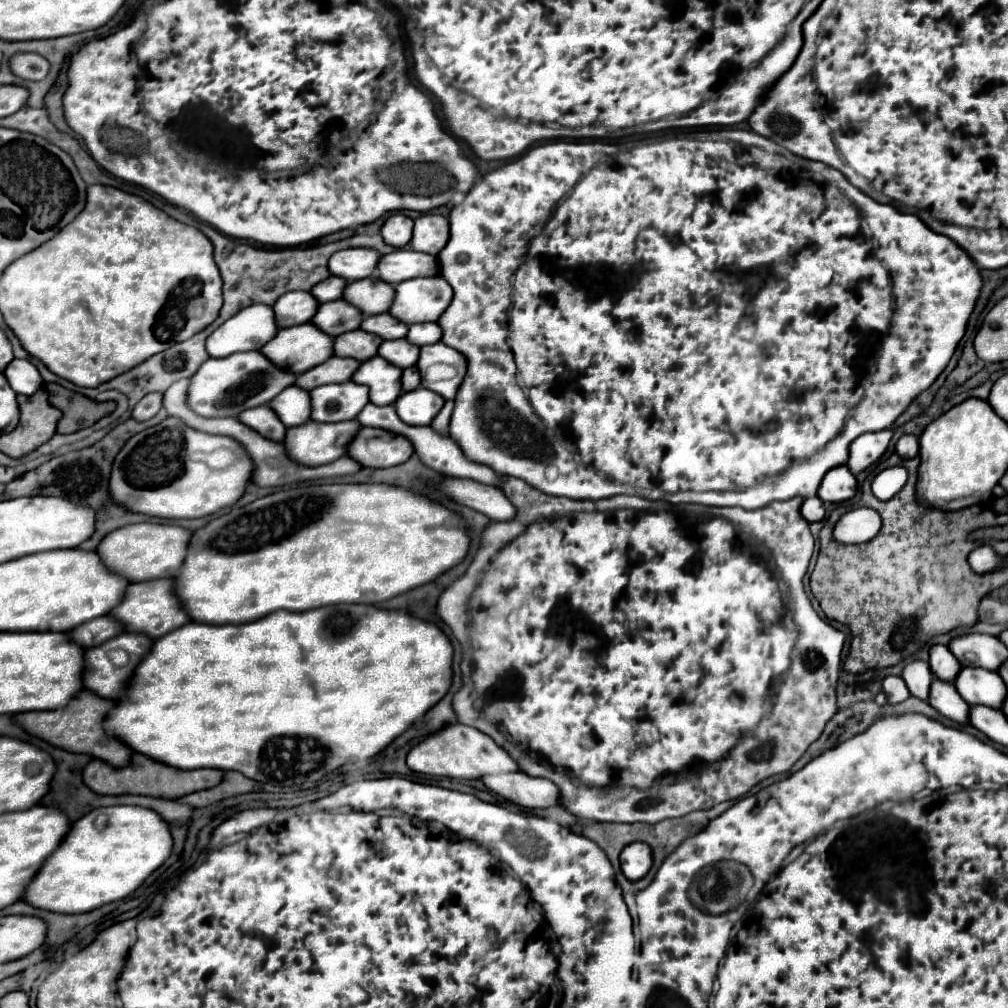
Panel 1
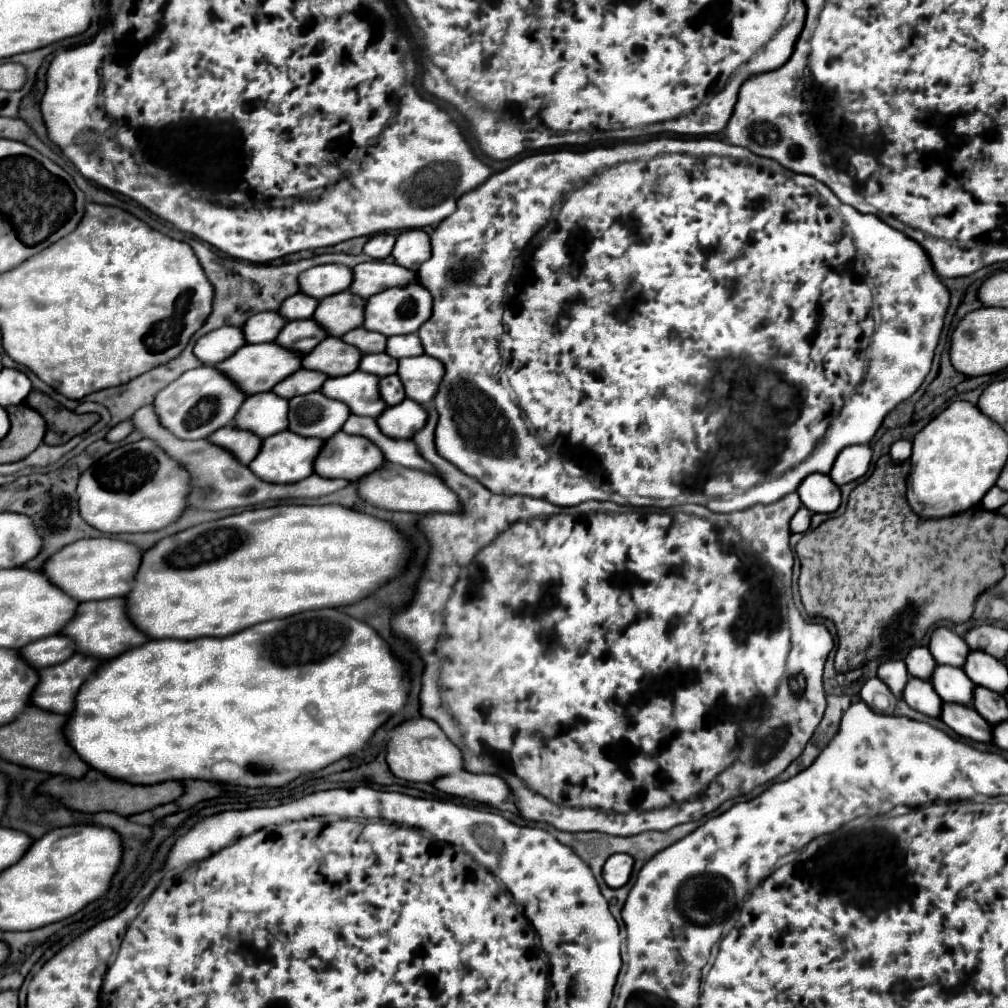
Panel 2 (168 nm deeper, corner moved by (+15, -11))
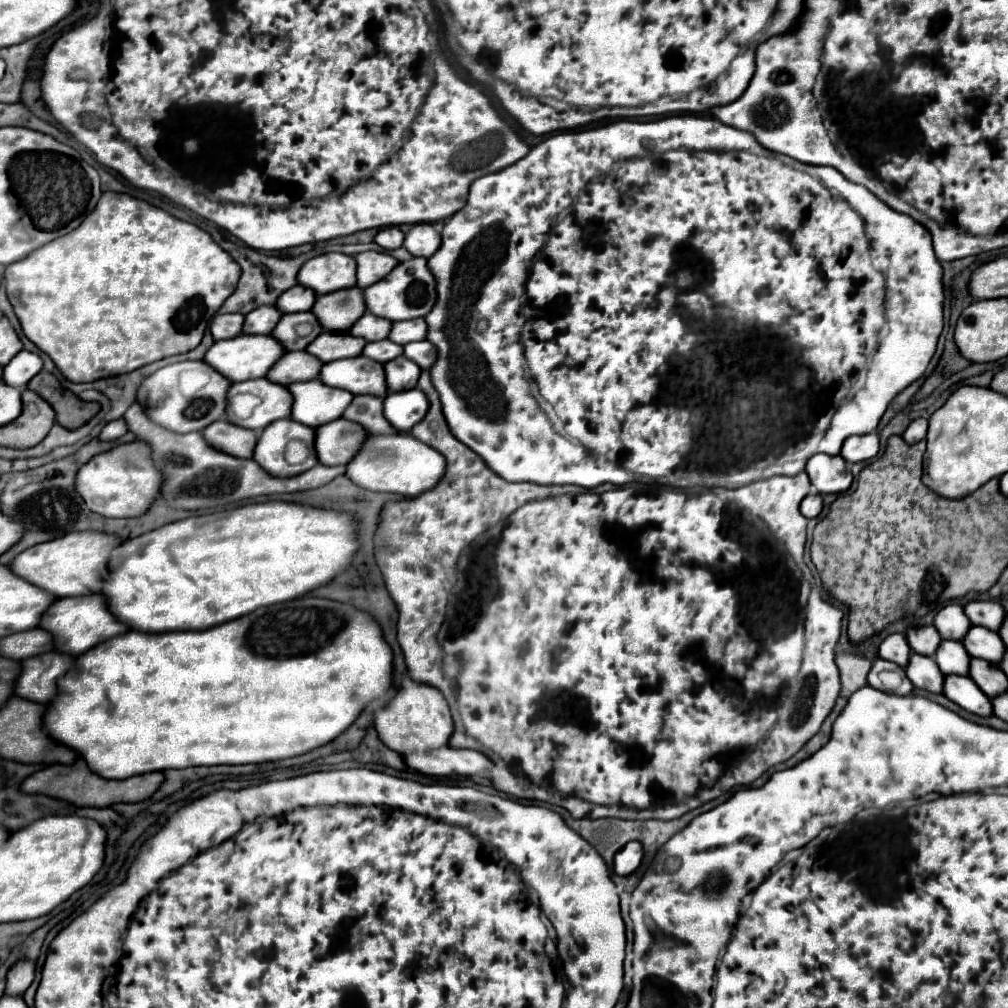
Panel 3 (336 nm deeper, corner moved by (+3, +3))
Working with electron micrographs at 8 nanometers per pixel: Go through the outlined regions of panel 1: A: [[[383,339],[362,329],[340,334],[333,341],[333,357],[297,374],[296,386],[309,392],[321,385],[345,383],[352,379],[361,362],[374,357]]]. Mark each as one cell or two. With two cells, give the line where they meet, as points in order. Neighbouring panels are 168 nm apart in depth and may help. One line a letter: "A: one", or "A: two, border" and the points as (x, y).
A: two, border (333, 355), (350, 356), (361, 361)

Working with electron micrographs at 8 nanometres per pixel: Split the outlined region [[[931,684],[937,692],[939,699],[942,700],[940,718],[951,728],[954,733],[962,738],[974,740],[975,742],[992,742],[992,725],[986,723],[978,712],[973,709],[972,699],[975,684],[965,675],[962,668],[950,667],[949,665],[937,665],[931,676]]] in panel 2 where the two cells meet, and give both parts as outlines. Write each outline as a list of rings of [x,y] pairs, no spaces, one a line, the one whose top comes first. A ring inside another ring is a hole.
[[[937,665],[931,676],[931,684],[942,703],[972,705],[975,684],[962,668]]]
[[[943,703],[940,718],[954,733],[975,742],[992,742],[992,725],[986,723],[973,705]]]

